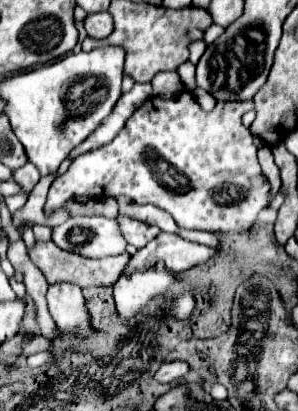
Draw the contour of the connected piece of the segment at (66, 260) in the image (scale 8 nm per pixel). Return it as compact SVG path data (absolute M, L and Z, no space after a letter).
M38 240L32 248L28 248L28 256L42 270L42 274L46 276L46 280L50 284L70 282L70 284L78 284L80 288L86 288L86 286L112 286L118 280L118 274L122 272L122 268L126 266L126 262L130 258L130 254L124 252L124 254L114 256L114 258L92 260L92 258L78 256L74 252L64 252L54 242L42 242L42 240Z

